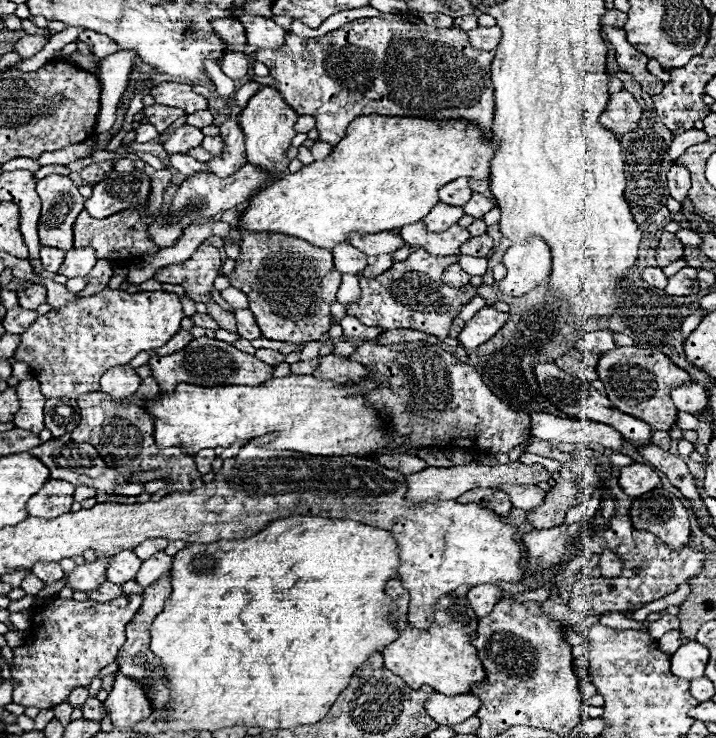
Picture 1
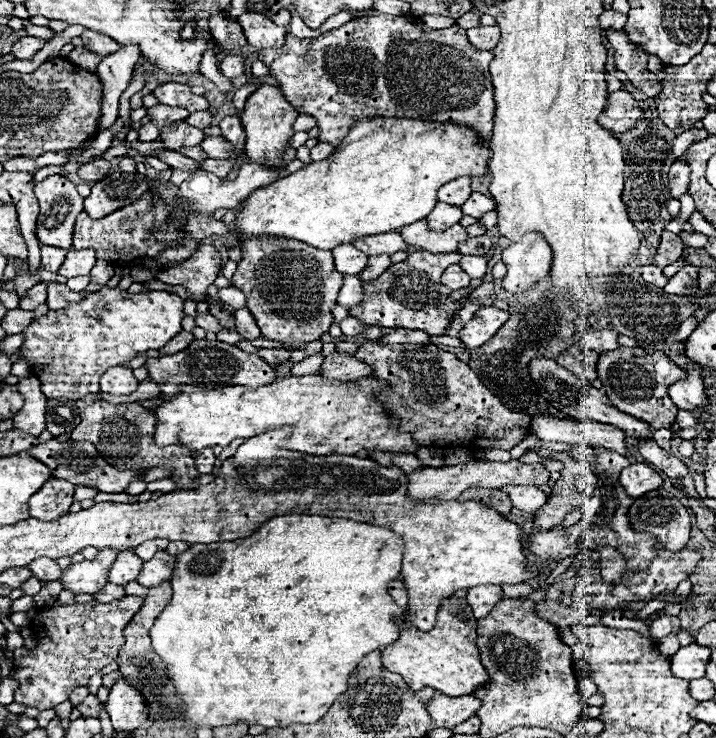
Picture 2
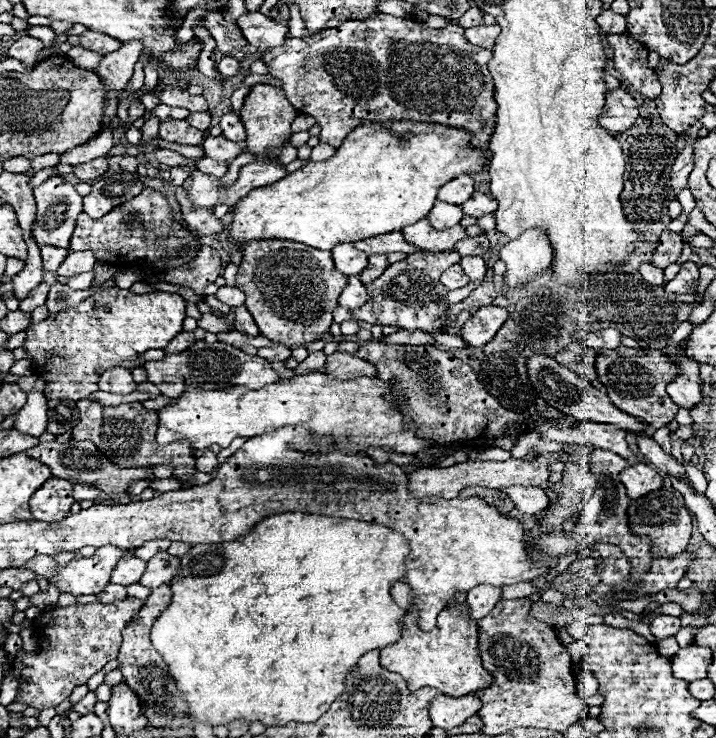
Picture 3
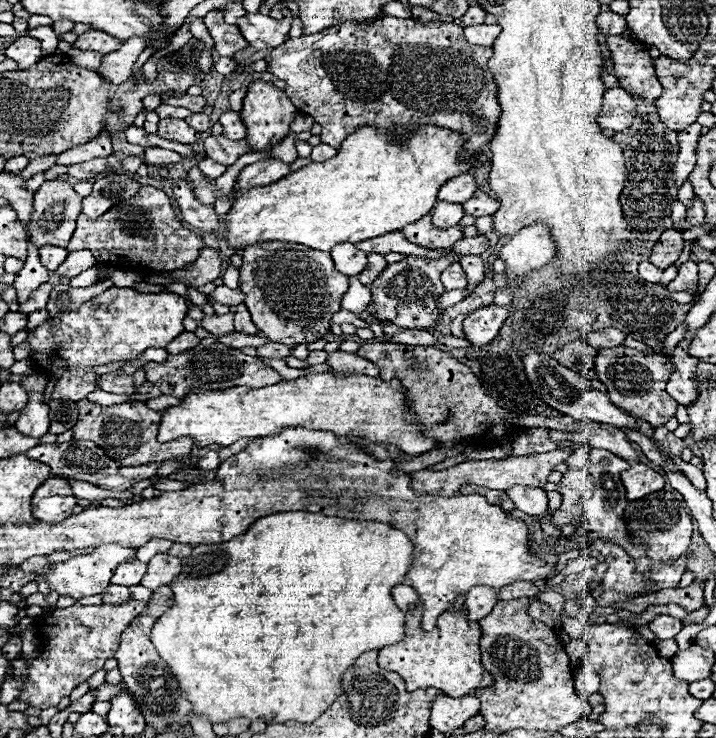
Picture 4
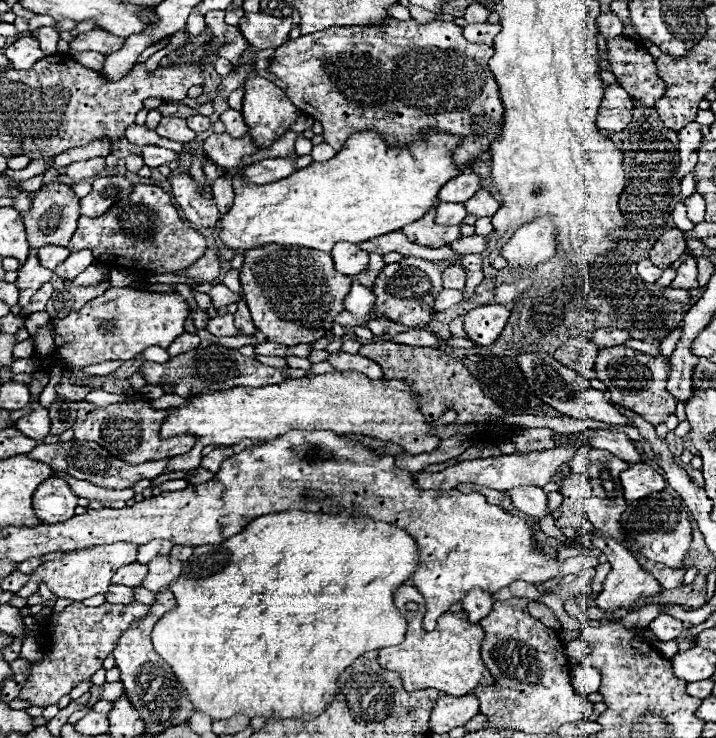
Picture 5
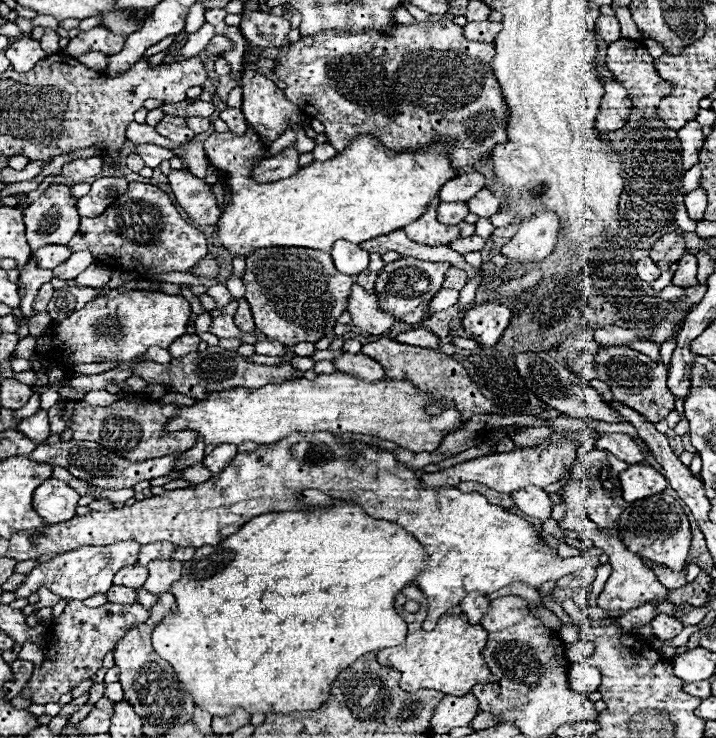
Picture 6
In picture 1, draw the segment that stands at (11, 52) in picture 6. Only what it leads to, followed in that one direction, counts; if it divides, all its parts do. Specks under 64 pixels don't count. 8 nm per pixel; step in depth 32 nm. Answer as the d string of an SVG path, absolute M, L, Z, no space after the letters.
M24 36L16 42L16 52L22 58L32 58L34 54L38 54L46 46L46 42L48 42L46 36Z

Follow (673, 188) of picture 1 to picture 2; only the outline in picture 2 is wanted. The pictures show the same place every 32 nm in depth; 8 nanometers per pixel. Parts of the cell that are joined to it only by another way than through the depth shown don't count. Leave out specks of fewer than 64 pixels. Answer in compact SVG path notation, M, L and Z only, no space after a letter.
M676 160L668 172L668 186L670 186L670 192L676 200L680 200L680 196L684 192L688 192L688 186L690 186L690 168L686 166L686 162L682 160Z

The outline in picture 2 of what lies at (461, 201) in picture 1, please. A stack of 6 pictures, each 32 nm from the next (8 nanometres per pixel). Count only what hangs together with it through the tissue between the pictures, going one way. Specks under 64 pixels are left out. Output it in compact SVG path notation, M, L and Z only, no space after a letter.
M462 176L462 178L456 178L448 184L444 184L438 190L438 200L446 202L446 204L452 204L452 206L462 206L470 198L470 194L472 194L470 178Z

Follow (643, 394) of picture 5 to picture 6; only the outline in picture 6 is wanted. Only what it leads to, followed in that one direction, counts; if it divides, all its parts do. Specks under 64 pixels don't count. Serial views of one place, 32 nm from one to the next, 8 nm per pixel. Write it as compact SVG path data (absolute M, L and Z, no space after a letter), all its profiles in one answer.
M610 346L610 348L598 350L598 354L594 358L594 366L598 372L598 380L604 380L608 384L608 388L612 390L612 396L614 396L612 400L622 402L624 406L636 410L648 422L656 424L674 410L676 398L666 388L668 368L662 364L660 358L658 358L658 362L654 362L646 354L640 354L628 346Z

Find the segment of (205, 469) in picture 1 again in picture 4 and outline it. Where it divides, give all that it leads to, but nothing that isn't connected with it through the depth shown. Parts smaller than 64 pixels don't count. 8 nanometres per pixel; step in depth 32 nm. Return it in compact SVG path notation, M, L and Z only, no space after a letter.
M208 452L204 458L198 458L200 470L216 470L218 468L218 452Z

